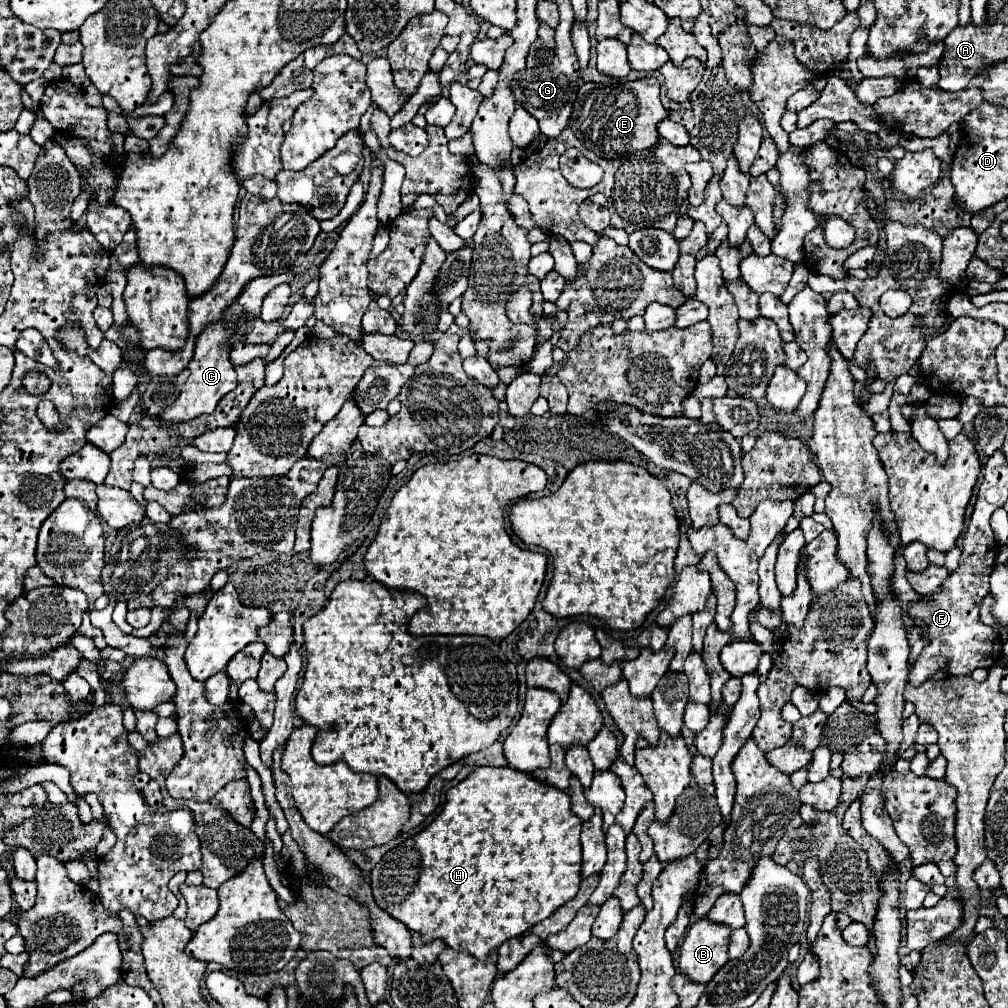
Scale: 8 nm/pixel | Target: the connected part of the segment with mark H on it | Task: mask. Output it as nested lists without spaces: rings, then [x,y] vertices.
[[[479,767],[475,769],[465,781],[451,787],[447,791],[447,801],[443,811],[417,835],[409,837],[407,841],[399,843],[395,849],[387,851],[385,857],[373,867],[371,871],[371,887],[373,897],[381,909],[385,909],[391,917],[405,923],[409,931],[421,933],[421,941],[429,943],[433,939],[443,939],[451,949],[465,951],[477,959],[485,959],[487,953],[495,947],[499,947],[503,941],[523,935],[527,929],[531,929],[535,923],[547,919],[557,907],[573,899],[581,885],[581,845],[579,845],[579,833],[581,833],[583,821],[571,811],[571,799],[565,791],[553,789],[541,781],[537,781],[533,775],[517,771],[513,767]]]

